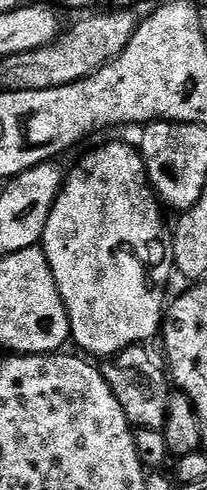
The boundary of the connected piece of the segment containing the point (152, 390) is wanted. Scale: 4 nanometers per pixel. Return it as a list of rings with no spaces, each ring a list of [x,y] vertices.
[[[146,344],[124,348],[113,358],[103,361],[100,369],[112,388],[112,396],[120,400],[124,416],[131,427],[138,430],[161,430],[168,416],[168,400],[172,393],[172,379],[167,367],[150,355],[151,347]]]

